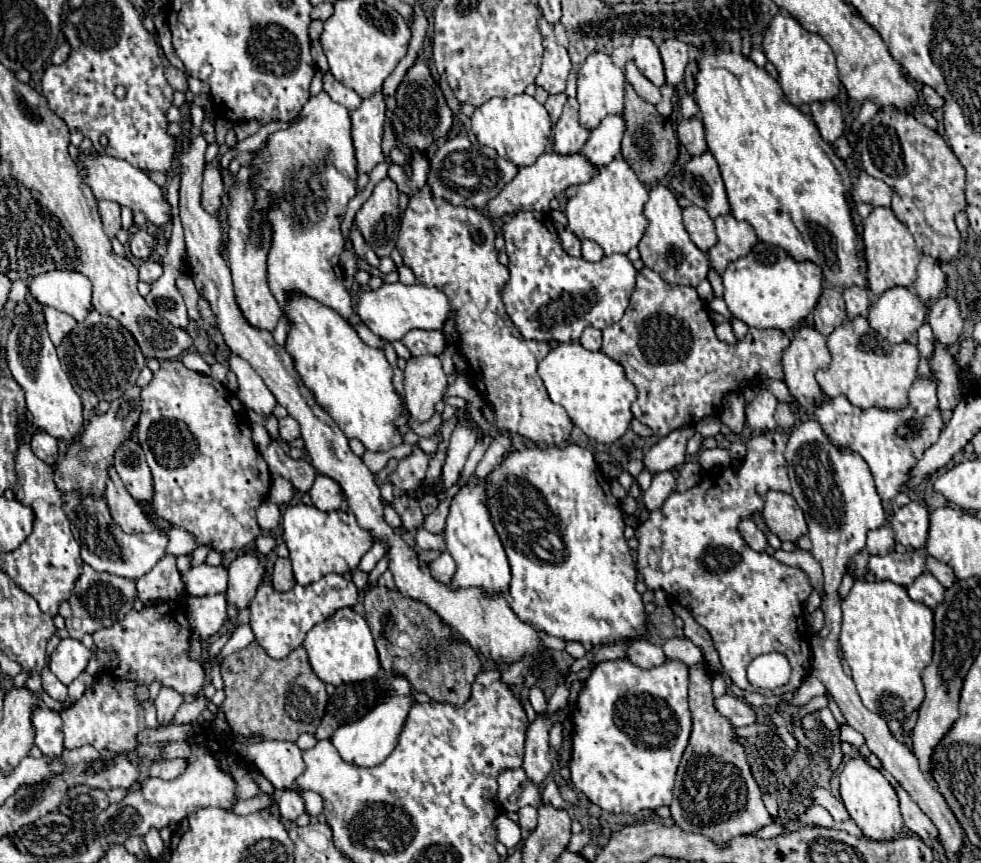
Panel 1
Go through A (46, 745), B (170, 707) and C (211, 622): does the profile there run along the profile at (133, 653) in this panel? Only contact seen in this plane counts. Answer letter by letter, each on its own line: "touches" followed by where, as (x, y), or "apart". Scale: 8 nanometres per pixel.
A: touches (62, 730)
B: touches (173, 688)
C: touches (187, 619)

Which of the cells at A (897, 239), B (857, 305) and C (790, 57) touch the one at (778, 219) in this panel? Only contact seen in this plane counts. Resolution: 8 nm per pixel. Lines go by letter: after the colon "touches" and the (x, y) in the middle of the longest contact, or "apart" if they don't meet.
A: touches (866, 260)
B: touches (856, 286)
C: touches (784, 95)

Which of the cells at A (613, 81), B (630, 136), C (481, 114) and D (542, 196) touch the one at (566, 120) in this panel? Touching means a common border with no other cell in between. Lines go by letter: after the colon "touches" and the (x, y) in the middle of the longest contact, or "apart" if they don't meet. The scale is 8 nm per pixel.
A: touches (578, 117)
B: apart
C: touches (552, 133)
D: touches (564, 154)

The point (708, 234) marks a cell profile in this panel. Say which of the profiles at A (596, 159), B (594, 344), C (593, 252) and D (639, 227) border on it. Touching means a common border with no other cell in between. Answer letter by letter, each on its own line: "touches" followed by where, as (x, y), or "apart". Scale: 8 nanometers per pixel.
A: apart
B: apart
C: apart
D: apart

